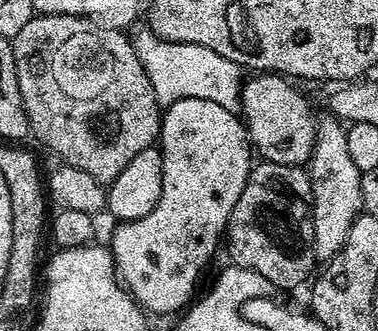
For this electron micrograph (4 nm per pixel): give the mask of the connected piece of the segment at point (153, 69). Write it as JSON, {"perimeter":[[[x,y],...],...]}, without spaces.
{"perimeter":[[[142,28],[132,41],[140,64],[144,64],[144,72],[148,72],[159,107],[168,107],[185,98],[212,100],[212,104],[233,111],[241,107],[244,70],[232,60],[224,60],[224,56],[212,52],[212,48],[204,48],[204,44],[180,44],[158,38],[149,28]]]}

